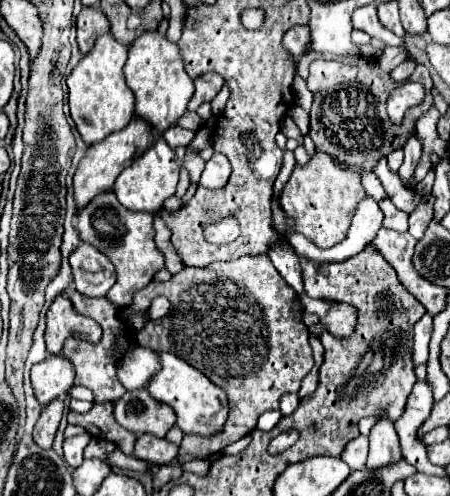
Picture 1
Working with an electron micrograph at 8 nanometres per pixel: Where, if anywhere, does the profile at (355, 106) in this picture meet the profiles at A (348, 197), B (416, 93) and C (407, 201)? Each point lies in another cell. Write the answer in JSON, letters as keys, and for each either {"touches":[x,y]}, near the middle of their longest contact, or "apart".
{"A":{"touches":[324,153]},"B":{"touches":[386,108]},"C":{"touches":[377,161]}}

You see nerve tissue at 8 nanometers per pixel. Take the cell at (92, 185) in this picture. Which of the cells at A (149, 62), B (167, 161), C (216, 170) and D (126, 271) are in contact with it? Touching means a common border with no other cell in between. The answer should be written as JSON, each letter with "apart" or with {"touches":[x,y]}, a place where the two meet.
{"A":{"touches":[144,122]},"B":{"touches":[131,163]},"C":"apart","D":{"touches":[93,199]}}

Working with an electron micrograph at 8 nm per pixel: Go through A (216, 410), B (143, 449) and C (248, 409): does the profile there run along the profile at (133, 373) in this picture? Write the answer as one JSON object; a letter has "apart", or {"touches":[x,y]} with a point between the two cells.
{"A":{"touches":[154,372]},"B":"apart","C":{"touches":[149,348]}}

